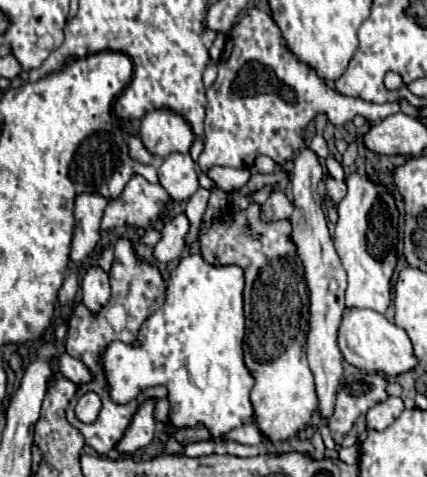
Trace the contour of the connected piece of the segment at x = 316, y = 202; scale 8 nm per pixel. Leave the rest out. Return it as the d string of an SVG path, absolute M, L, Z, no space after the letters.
M305 148L295 158L295 168L291 174L291 188L293 188L293 206L295 212L291 216L291 238L297 246L297 256L301 258L303 270L305 270L305 282L309 290L309 332L307 332L307 360L309 368L315 376L315 388L319 398L321 416L329 418L333 414L335 406L335 392L343 376L343 356L337 348L337 330L341 322L341 314L345 310L345 288L347 288L347 276L341 266L341 260L333 248L331 234L327 230L327 222L321 210L321 196L317 194L317 186L323 180L323 168L319 164L319 158L313 150Z

